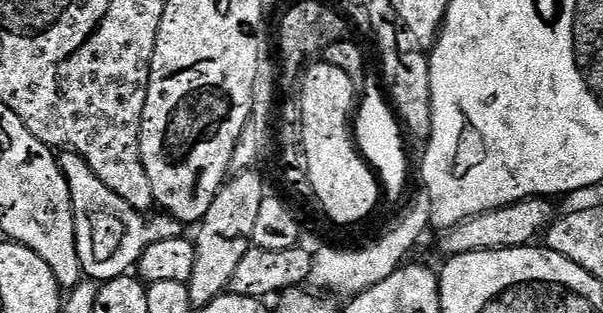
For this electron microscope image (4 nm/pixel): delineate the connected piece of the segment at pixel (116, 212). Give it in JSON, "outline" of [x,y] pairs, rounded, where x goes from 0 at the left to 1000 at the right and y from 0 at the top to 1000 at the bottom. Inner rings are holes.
{"outline":[[[116,479],[96,489],[95,514],[104,569],[118,623],[118,671],[124,690],[124,770],[128,773],[128,824],[138,853],[139,885],[159,901],[191,895],[196,882],[209,882],[229,847],[234,812],[254,773],[267,773],[274,760],[294,760],[305,751],[305,719],[275,684],[262,684],[250,706],[239,681],[229,677],[207,633],[187,620],[154,543],[141,518],[138,498]],[[204,792],[204,818],[191,818]]]}

